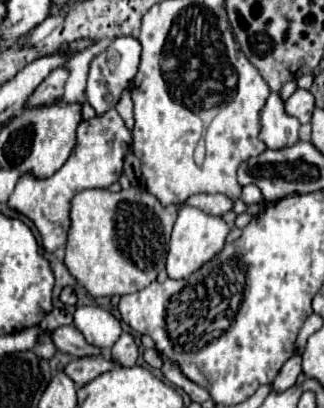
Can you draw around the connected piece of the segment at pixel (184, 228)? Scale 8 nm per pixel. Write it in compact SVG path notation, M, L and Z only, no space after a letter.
M183 206L175 220L171 242L169 242L169 256L167 256L167 274L171 278L187 278L191 272L199 270L205 262L209 262L225 244L225 236L229 232L229 224L223 222L219 216L205 214L199 208Z

